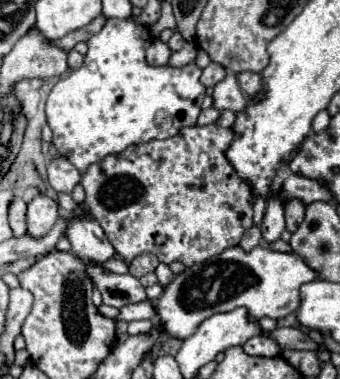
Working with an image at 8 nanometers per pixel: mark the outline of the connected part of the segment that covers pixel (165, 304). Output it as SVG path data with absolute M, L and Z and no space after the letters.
M232 246L220 256L194 264L174 276L174 280L164 288L164 294L154 302L154 308L160 318L162 332L184 340L192 336L206 318L240 306L248 310L250 320L260 320L264 316L274 320L284 318L300 306L300 286L316 278L316 272L312 272L312 268L308 268L294 252L282 254L266 246L256 246L246 254L240 246Z

